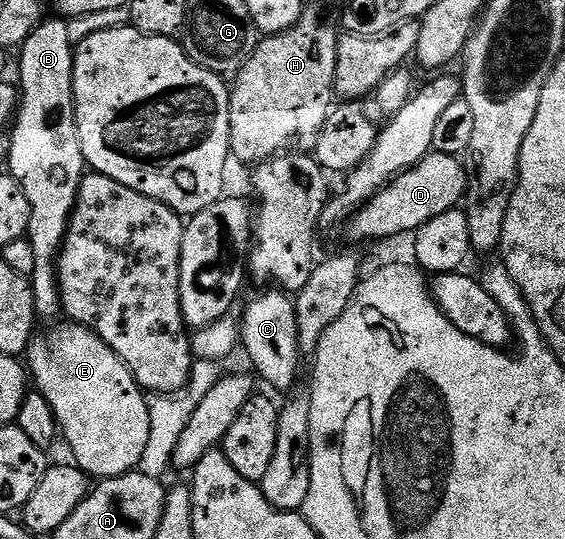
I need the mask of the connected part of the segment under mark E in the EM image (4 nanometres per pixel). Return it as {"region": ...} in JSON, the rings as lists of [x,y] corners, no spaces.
{"region":[[[65,324],[57,326],[46,334],[38,333],[29,344],[27,351],[27,370],[31,375],[31,382],[35,385],[36,393],[42,394],[51,404],[57,417],[60,437],[65,438],[69,450],[73,453],[72,461],[88,474],[90,479],[104,480],[123,476],[136,471],[140,467],[141,459],[146,457],[149,441],[154,441],[151,432],[151,416],[149,415],[149,401],[146,391],[133,378],[133,373],[103,344],[103,340],[90,330],[88,326]]]}

